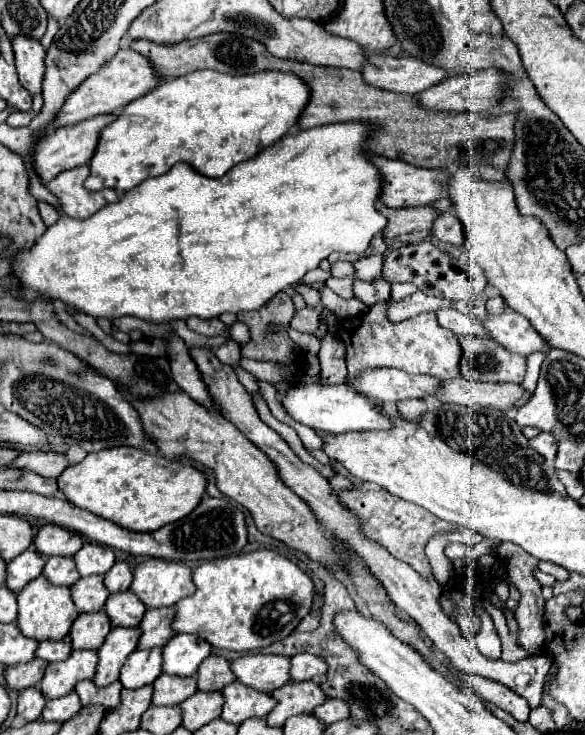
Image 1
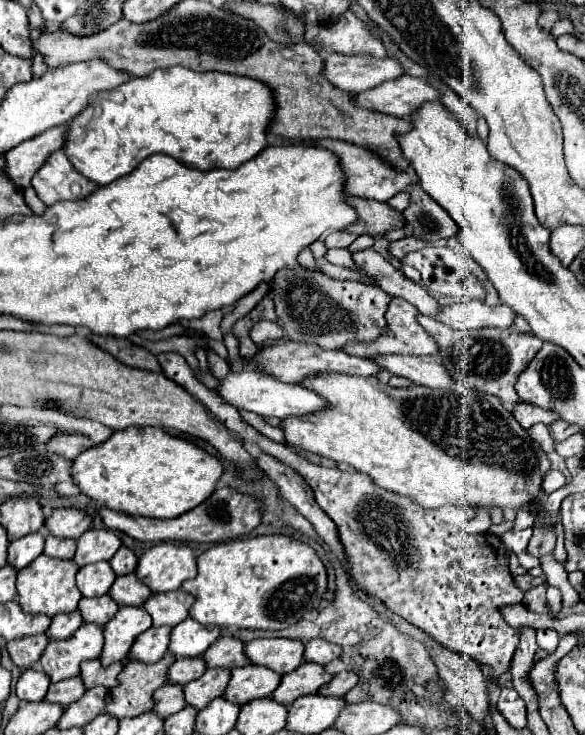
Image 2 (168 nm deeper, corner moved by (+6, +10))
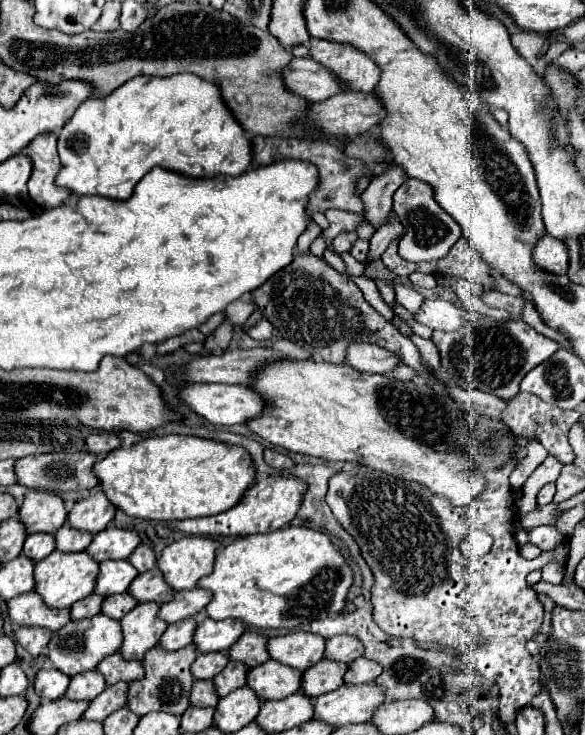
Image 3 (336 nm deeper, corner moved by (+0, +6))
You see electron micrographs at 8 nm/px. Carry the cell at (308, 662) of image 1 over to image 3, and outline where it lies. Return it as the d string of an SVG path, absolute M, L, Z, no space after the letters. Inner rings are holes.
M334 636L326 640L326 652L324 656L334 662L350 664L356 658L360 658L364 652L364 646L354 636Z

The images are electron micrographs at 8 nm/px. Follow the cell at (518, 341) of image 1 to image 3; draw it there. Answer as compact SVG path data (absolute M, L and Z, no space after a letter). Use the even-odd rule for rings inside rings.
M424 300L420 312L414 318L432 330L440 328L446 332L454 332L460 326L466 326L468 322L482 318L482 314L468 312L464 308L454 306L452 302L446 302L446 300Z

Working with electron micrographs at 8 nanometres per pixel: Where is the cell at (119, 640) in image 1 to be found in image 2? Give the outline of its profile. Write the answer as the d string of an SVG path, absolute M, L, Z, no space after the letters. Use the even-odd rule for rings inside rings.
M122 606L104 626L104 650L100 660L104 666L126 660L134 640L152 626L150 614L142 606Z

